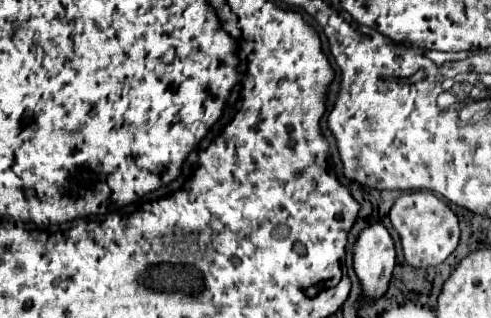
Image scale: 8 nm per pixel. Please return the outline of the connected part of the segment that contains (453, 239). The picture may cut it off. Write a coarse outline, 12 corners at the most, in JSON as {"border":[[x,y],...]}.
{"border":[[427,191],[405,193],[391,223],[413,267],[443,263],[459,219]]}

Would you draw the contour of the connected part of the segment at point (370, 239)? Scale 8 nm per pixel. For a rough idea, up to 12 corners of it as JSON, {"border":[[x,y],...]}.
{"border":[[381,225],[365,227],[353,269],[367,301],[387,291],[395,245]]}

